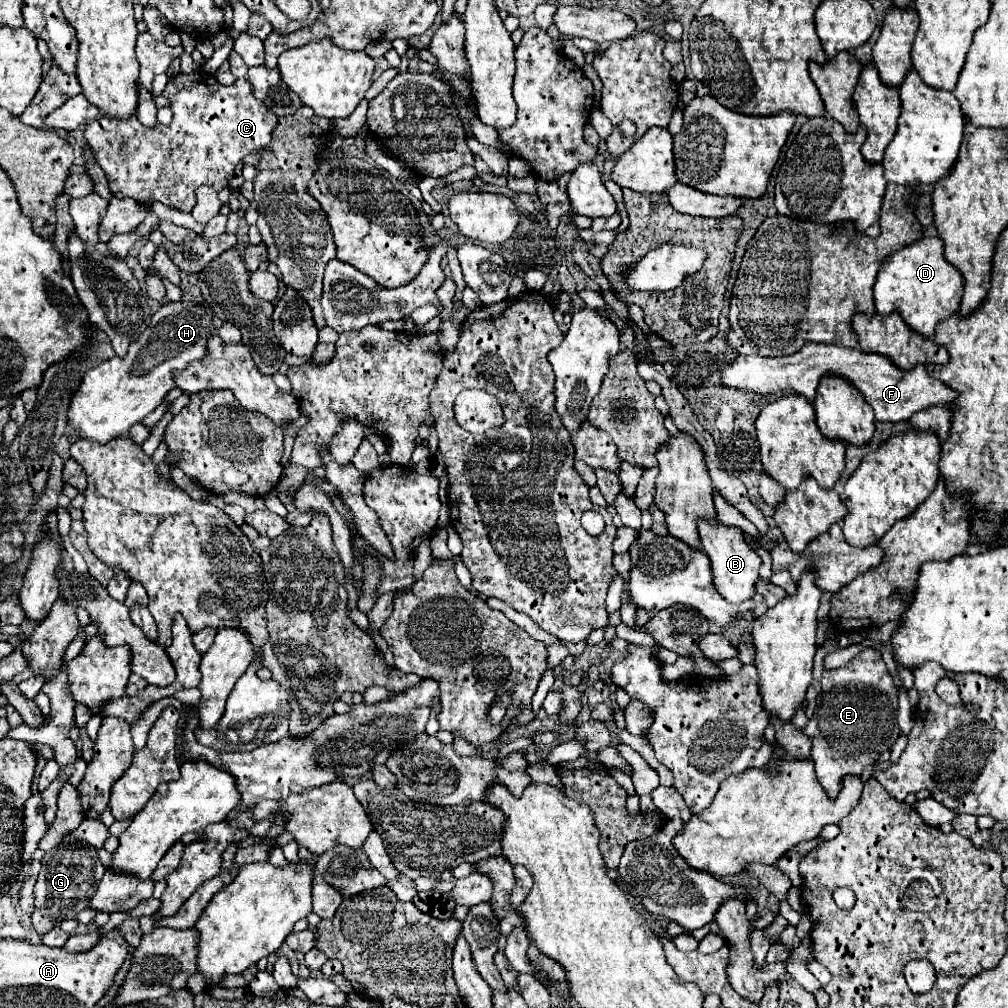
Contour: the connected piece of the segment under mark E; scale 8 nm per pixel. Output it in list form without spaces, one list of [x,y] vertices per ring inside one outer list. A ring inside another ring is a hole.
[[[875,648],[863,650],[847,666],[827,670],[833,674],[825,678],[823,690],[817,698],[815,714],[803,728],[811,740],[811,758],[815,772],[825,792],[835,798],[845,774],[861,774],[865,766],[875,764],[879,754],[893,746],[901,734],[897,726],[897,686],[893,674],[887,670],[881,652]]]

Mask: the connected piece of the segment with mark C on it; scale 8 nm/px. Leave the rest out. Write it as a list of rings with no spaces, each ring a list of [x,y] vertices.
[[[205,72],[177,74],[169,78],[163,96],[169,100],[173,110],[171,124],[163,126],[157,122],[153,128],[147,128],[137,120],[135,114],[125,120],[101,116],[87,124],[85,138],[91,146],[91,152],[95,154],[95,162],[105,170],[111,192],[115,196],[129,196],[147,204],[151,200],[159,200],[167,206],[189,212],[195,206],[195,190],[199,186],[211,186],[215,190],[227,188],[237,164],[243,162],[243,158],[249,154],[259,154],[269,144],[277,118],[261,100],[253,96],[253,88],[247,80],[235,80],[231,86],[223,86]]]

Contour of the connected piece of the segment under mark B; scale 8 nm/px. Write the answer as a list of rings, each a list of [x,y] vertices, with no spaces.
[[[699,518],[699,538],[701,538],[701,548],[711,560],[713,568],[713,580],[717,592],[727,600],[727,602],[743,602],[753,598],[755,594],[755,582],[759,578],[759,566],[761,558],[759,554],[747,544],[745,532],[737,526],[727,526],[723,522],[715,520],[705,520]]]

